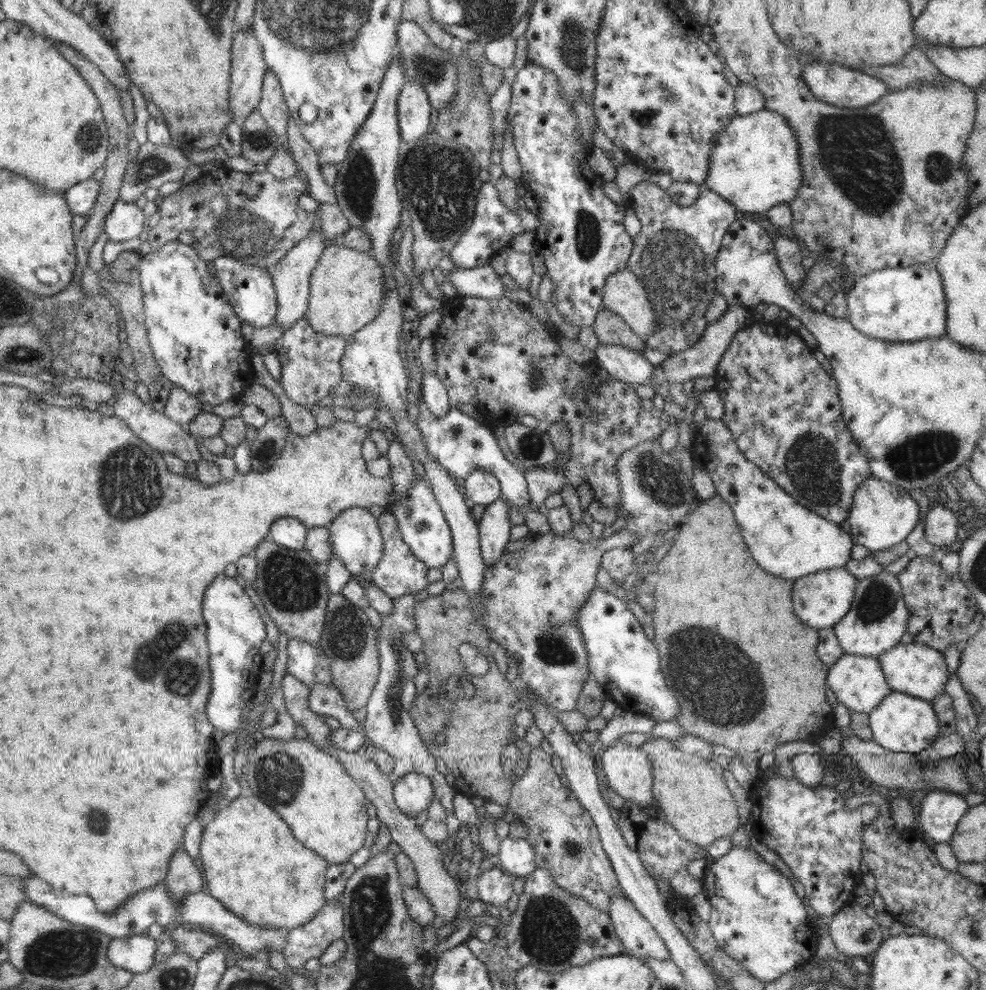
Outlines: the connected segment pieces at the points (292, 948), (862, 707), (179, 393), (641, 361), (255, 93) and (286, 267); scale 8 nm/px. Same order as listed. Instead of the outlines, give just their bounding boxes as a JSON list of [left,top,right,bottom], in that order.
[[282,900,344,971],[826,654,890,715],[163,385,202,426],[595,343,656,385],[229,28,267,122],[270,230,326,329]]

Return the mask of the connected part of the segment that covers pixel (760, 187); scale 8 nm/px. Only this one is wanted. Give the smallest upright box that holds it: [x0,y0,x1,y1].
[705,108,804,216]

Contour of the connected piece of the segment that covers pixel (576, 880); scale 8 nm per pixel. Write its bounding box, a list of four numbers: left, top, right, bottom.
[507,746,626,912]

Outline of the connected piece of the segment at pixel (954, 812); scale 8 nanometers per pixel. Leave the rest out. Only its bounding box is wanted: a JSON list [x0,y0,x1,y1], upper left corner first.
[920,791,968,842]

